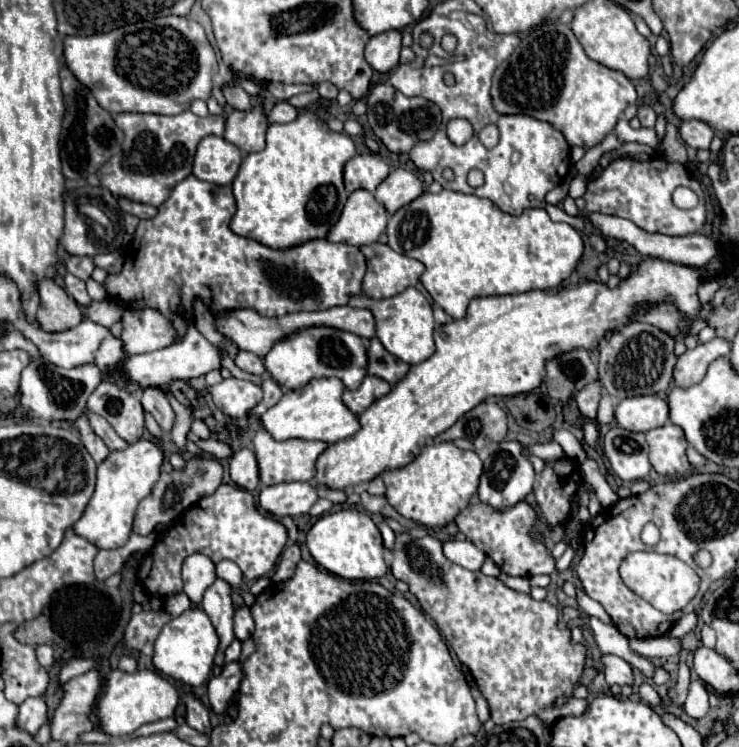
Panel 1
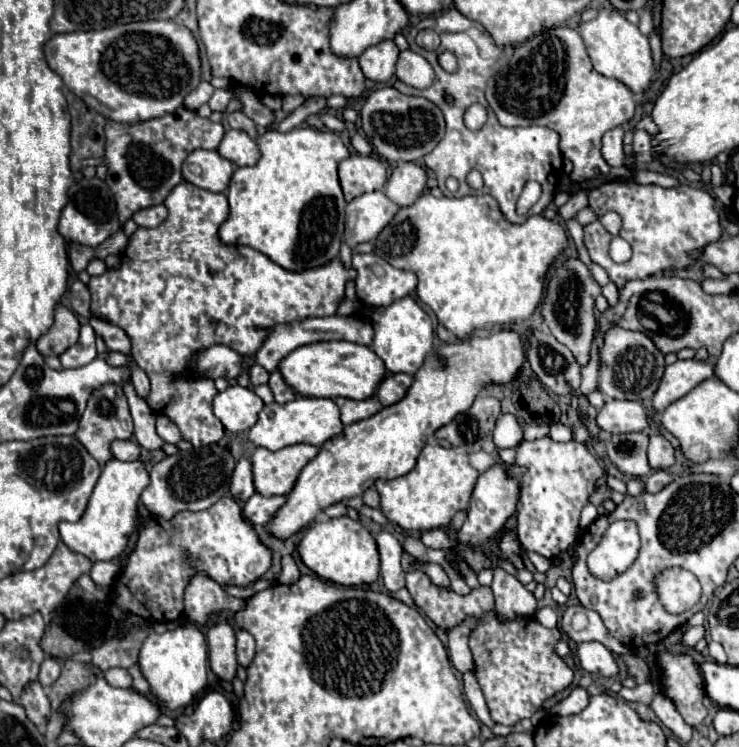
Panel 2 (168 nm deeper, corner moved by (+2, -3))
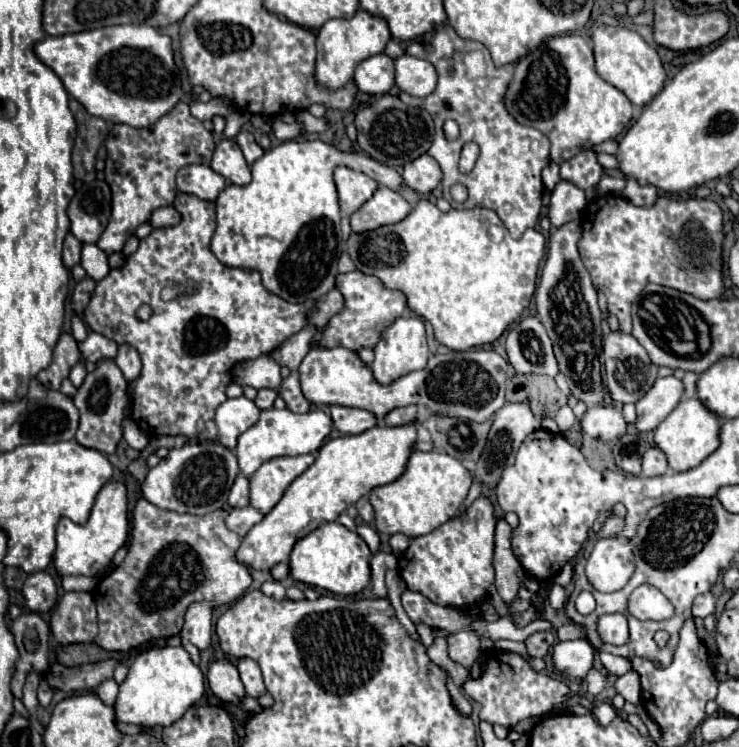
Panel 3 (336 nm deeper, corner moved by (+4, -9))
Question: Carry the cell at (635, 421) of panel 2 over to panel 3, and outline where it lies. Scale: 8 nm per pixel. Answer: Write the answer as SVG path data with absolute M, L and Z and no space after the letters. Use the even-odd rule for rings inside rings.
M593 406L583 414L579 430L597 440L617 440L625 434L627 422L615 406Z

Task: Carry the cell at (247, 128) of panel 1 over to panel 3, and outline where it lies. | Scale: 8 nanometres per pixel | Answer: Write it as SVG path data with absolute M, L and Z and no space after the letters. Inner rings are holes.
M229 138L219 140L219 144L213 152L211 168L217 174L221 174L229 184L245 186L247 182L251 182L251 170L235 140L229 140Z

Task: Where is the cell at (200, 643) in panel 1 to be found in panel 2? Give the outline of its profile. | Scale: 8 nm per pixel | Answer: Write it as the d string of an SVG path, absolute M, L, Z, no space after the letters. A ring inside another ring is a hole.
M197 624L179 626L163 634L151 630L139 654L139 666L155 698L161 700L169 710L179 710L187 706L199 692L203 692L207 684L207 662L209 662L207 652L209 652L207 638L197 628Z

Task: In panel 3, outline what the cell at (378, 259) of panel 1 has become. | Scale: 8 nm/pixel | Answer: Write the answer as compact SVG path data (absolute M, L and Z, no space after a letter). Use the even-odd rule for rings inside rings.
M357 270L347 272L347 274L337 274L335 288L341 292L341 296L345 300L345 308L329 320L329 326L323 330L323 336L321 336L321 344L319 344L321 348L339 348L341 346L355 354L363 348L373 348L379 344L383 330L387 330L387 326L391 326L391 322L395 322L395 318L403 316L403 312L407 308L407 300L405 300L403 292L389 290L381 284L379 278L367 276Z

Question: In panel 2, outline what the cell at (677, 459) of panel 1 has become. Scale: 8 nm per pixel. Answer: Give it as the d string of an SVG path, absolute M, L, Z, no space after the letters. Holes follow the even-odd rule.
M655 432L655 434L649 436L647 456L649 456L649 466L653 470L669 470L675 464L675 448L659 432Z

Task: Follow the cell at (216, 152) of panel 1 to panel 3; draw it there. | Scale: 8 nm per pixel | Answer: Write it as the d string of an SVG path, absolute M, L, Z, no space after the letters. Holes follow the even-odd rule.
M193 164L179 170L177 188L185 194L193 194L201 200L213 202L219 196L219 192L225 188L225 178L213 172L209 166Z

